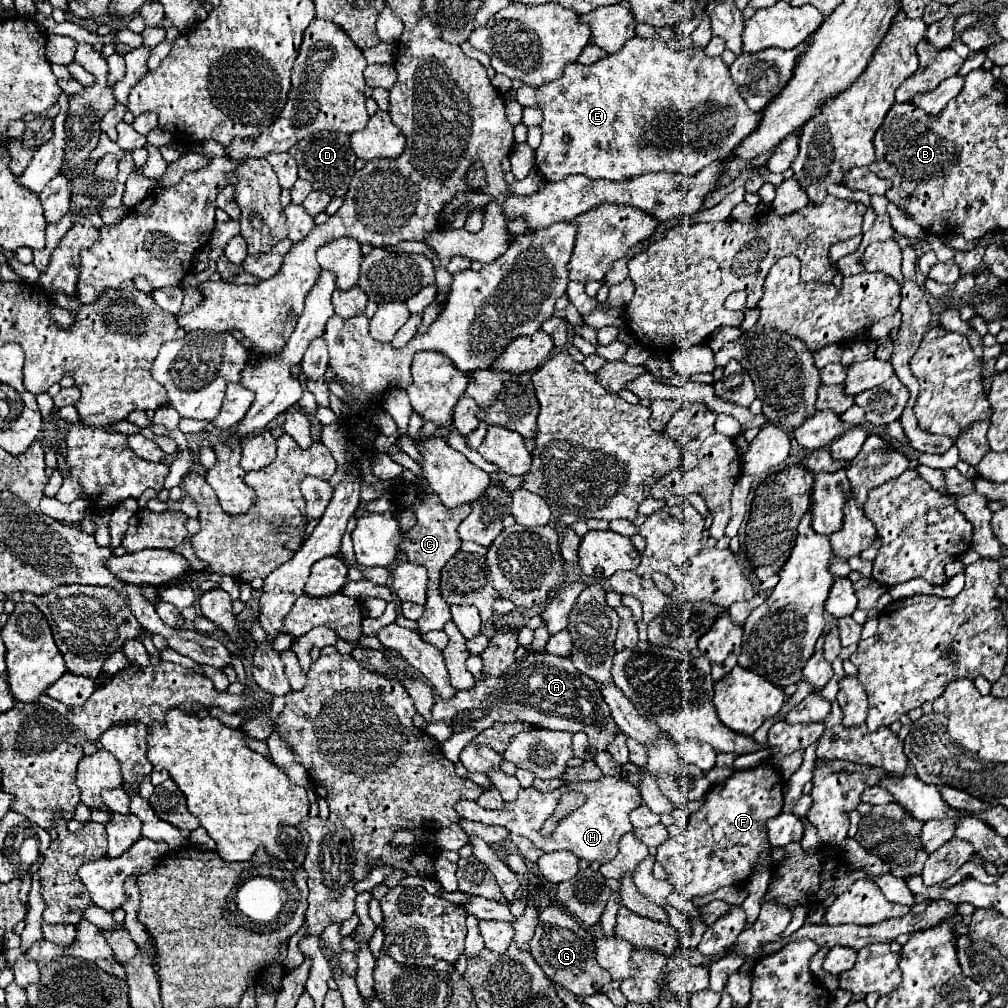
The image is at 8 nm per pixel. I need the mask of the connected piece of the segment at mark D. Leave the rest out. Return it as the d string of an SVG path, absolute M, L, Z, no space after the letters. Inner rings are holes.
M314 133L310 137L304 137L288 151L298 161L298 175L312 183L314 189L326 191L332 197L344 197L350 185L350 179L356 173L356 155L350 149L350 137L346 133Z

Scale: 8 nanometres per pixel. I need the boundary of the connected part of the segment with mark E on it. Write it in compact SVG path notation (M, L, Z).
M658 35L652 39L632 37L620 51L594 65L566 65L558 81L536 89L536 101L544 115L536 167L548 181L578 173L610 181L624 181L648 171L694 175L718 157L730 155L762 119L760 111L748 109L720 57L708 57L702 49L672 51Z

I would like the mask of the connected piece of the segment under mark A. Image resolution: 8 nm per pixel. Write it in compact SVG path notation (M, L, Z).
M528 653L522 661L516 661L502 677L484 677L476 681L474 689L458 691L450 701L434 701L432 705L432 723L444 721L454 733L474 727L484 731L486 727L502 721L528 721L540 729L556 731L584 731L590 745L596 751L606 751L608 743L614 739L616 725L606 709L606 701L600 693L600 687L582 675L568 657L556 657L548 653Z

